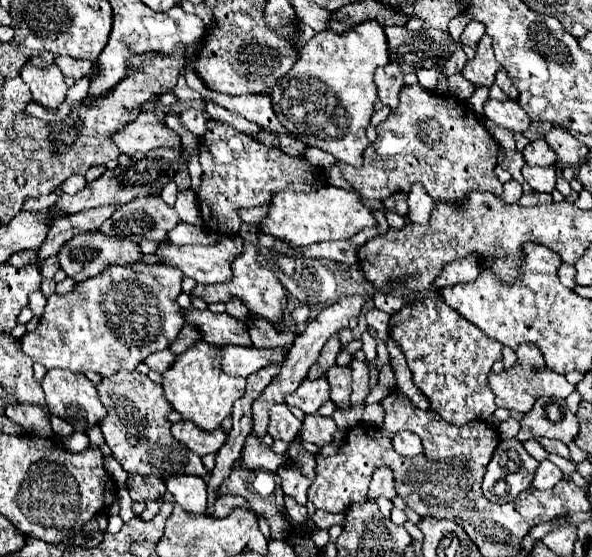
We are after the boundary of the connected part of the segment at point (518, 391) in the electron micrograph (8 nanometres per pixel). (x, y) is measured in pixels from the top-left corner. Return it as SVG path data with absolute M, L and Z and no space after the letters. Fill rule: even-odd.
M522 344L516 352L516 364L500 374L490 374L488 376L488 386L494 392L498 400L498 408L508 408L520 414L526 414L532 410L534 402L540 396L556 396L556 398L568 398L574 392L574 386L566 382L562 374L556 374L546 368L542 352L534 344Z

